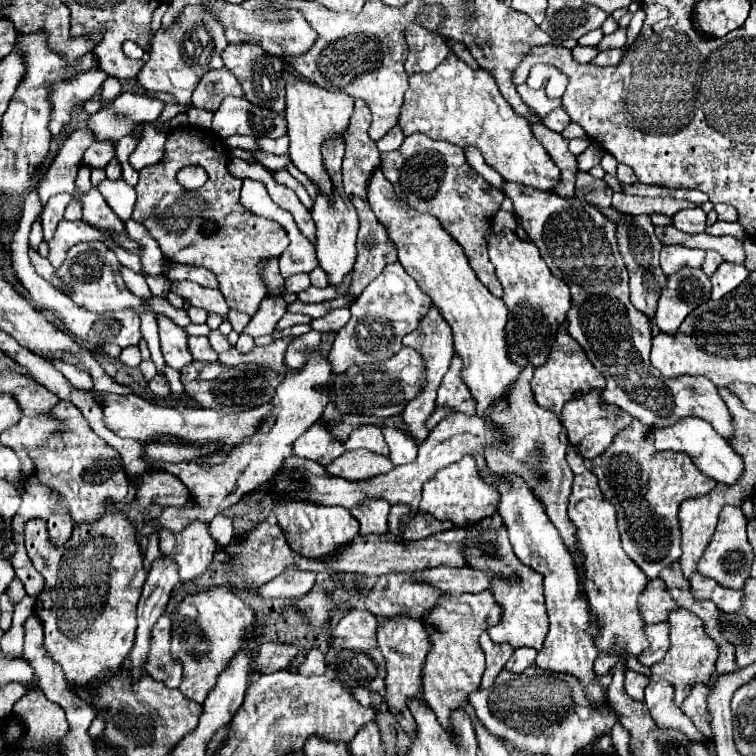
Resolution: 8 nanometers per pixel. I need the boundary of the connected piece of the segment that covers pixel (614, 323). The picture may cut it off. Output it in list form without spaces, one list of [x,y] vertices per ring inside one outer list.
[[[506,183],[504,195],[512,199],[528,239],[540,249],[550,271],[570,287],[572,307],[568,311],[568,333],[604,375],[606,387],[602,389],[602,399],[622,407],[654,429],[674,425],[682,417],[692,415],[712,423],[724,439],[730,439],[734,431],[732,415],[708,377],[680,375],[676,379],[664,379],[650,365],[652,321],[630,303],[628,271],[618,251],[616,225],[598,207],[578,197],[572,197],[568,203],[568,199],[556,197],[554,193],[520,187],[518,183]]]

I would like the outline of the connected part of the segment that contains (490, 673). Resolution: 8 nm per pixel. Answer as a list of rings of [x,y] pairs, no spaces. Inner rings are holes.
[[[486,631],[480,635],[478,643],[480,643],[480,647],[482,647],[484,655],[486,655],[486,673],[484,673],[484,677],[482,677],[480,689],[488,689],[488,687],[494,683],[494,679],[498,677],[498,673],[504,669],[506,661],[508,661],[510,655],[514,653],[514,649],[508,647],[508,643],[498,643],[498,645],[496,645]]]

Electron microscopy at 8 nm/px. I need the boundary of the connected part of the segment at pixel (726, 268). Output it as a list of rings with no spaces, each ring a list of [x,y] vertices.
[[[722,263],[712,275],[712,299],[720,299],[726,293],[734,291],[748,277],[748,269],[736,263]]]

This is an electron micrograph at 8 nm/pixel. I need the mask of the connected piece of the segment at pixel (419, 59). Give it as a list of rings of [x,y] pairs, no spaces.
[[[410,23],[404,31],[404,37],[408,43],[408,51],[410,51],[406,59],[406,73],[432,71],[450,53],[450,47],[446,45],[442,37],[430,33],[418,23]]]

